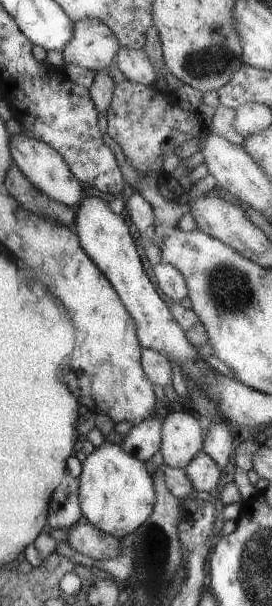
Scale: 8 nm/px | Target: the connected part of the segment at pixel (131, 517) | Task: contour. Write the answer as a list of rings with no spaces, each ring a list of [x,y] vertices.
[[[104,442],[95,448],[82,463],[78,497],[84,521],[92,523],[99,531],[103,531],[111,537],[122,539],[125,535],[136,531],[151,515],[151,512],[155,509],[157,491],[155,491],[153,475],[148,473],[145,462],[139,461],[134,454],[125,451],[121,444]]]

